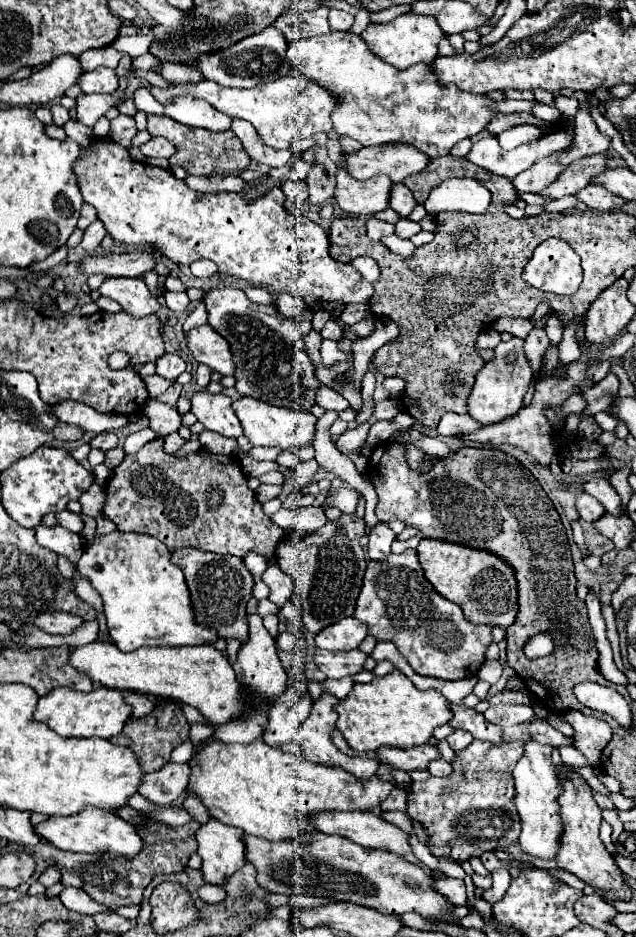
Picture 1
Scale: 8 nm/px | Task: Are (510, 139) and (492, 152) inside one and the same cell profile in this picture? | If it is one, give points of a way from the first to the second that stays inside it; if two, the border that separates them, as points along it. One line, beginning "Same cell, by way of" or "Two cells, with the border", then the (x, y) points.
Two cells, with the border (497, 137), (498, 143), (505, 150), (511, 151), (523, 144), (528, 144), (533, 140), (542, 138), (543, 134)

